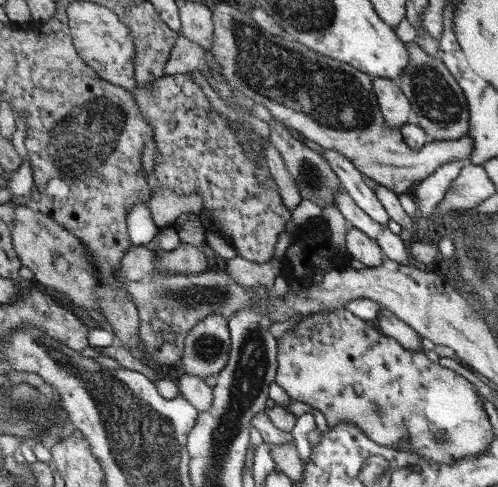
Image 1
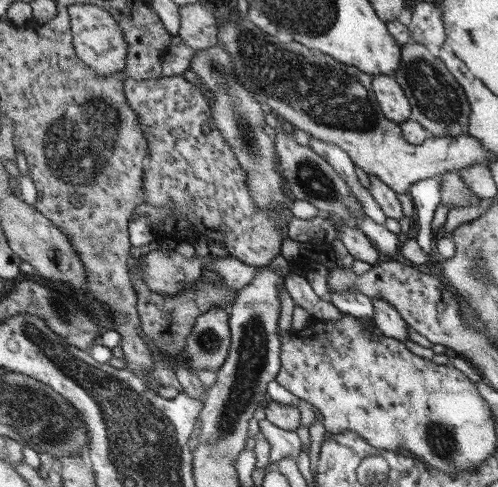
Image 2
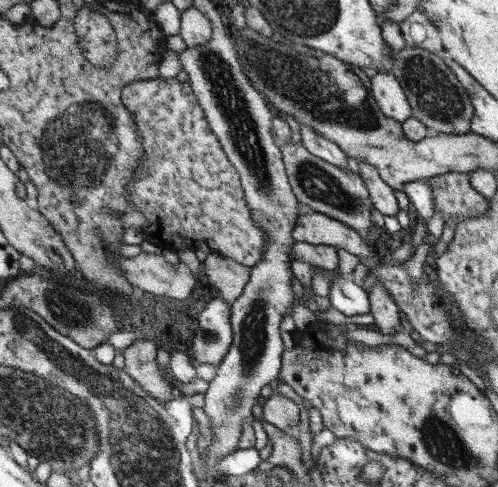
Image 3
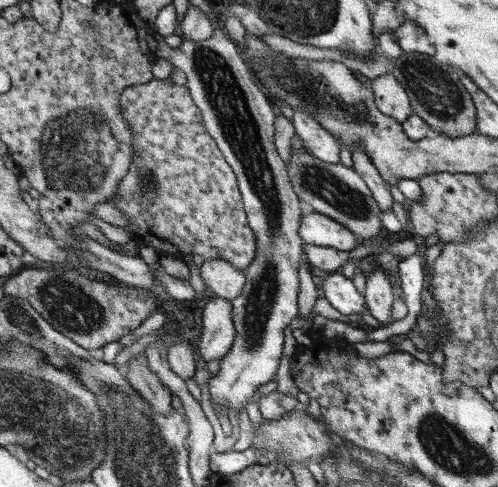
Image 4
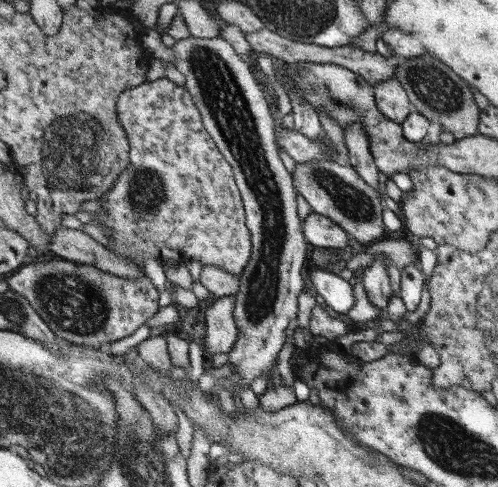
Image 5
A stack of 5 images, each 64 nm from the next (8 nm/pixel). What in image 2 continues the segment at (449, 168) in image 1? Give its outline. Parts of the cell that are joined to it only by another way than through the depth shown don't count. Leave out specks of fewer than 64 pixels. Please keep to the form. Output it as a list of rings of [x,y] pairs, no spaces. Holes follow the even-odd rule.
[[[443,176],[413,184],[413,188],[409,190],[409,198],[417,208],[417,220],[425,226],[425,234],[431,234],[427,232],[427,228],[435,220],[437,210],[443,204]]]

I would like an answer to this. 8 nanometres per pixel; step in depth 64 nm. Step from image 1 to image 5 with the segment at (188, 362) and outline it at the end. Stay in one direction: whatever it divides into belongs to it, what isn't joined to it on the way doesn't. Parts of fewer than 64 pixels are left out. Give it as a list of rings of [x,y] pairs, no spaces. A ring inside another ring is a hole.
[[[225,296],[215,298],[211,306],[207,308],[207,334],[205,334],[205,346],[207,356],[215,356],[219,352],[231,354],[235,344],[239,342],[241,328],[235,318],[237,312],[237,296]]]

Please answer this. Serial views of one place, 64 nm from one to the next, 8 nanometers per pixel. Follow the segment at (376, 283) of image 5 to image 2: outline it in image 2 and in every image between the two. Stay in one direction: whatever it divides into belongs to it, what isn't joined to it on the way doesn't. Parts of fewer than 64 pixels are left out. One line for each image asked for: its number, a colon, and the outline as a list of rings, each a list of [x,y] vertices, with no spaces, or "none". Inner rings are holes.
2: [[[375,298],[375,318],[373,318],[373,328],[377,332],[383,332],[387,338],[395,338],[395,340],[409,340],[409,322],[403,318],[403,314],[389,304],[383,298]]]
3: [[[379,284],[373,288],[371,296],[371,314],[375,318],[375,330],[381,330],[383,334],[395,334],[401,332],[401,308],[393,294],[385,288],[385,284]]]
4: [[[367,270],[367,294],[365,300],[369,304],[369,312],[375,320],[383,322],[385,326],[389,326],[393,322],[391,314],[393,314],[393,302],[395,292],[393,292],[393,282],[389,280],[389,274],[385,270]]]

